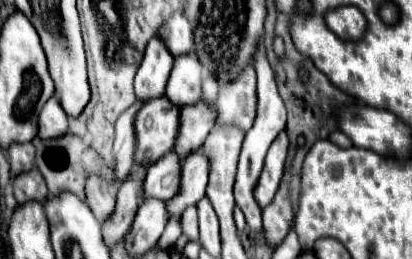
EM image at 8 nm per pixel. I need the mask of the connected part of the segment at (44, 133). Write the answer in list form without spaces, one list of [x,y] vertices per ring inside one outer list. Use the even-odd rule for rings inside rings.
[[[50,97],[40,111],[40,129],[38,135],[40,139],[52,139],[52,137],[64,137],[68,133],[68,117],[64,115],[64,109],[56,101],[56,97]]]

